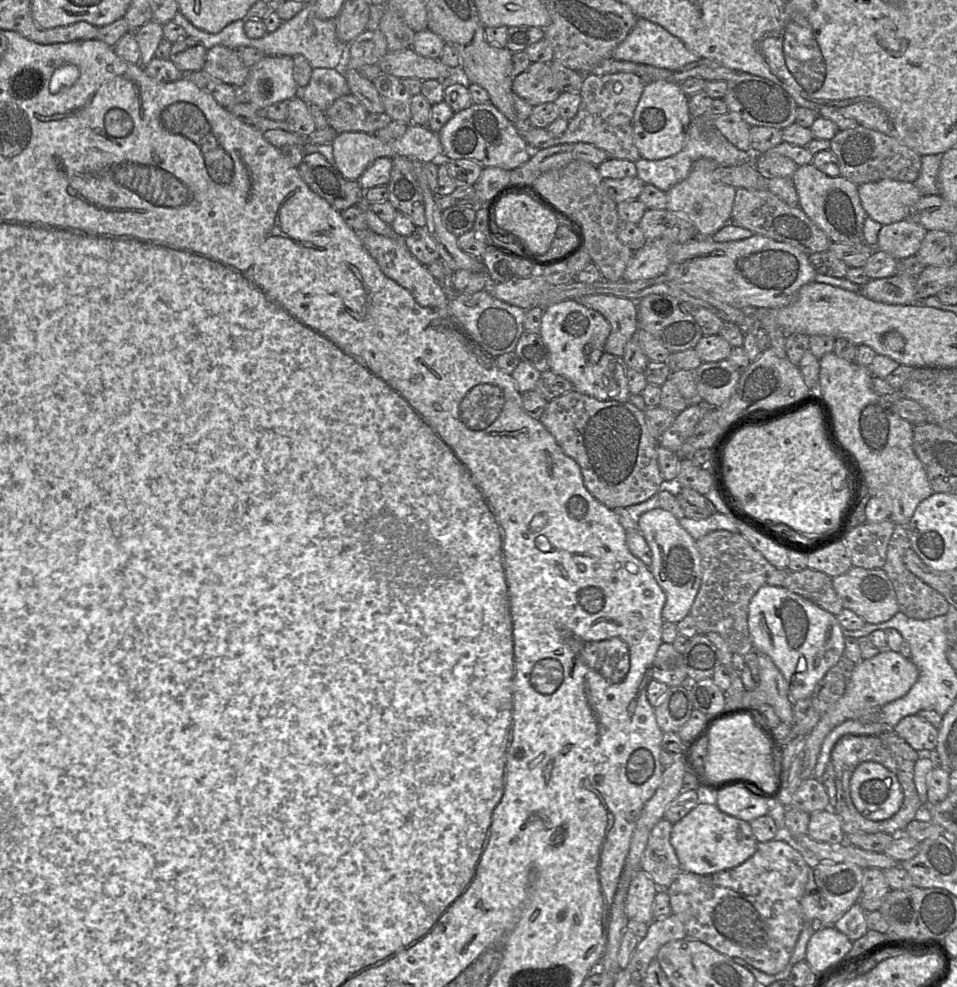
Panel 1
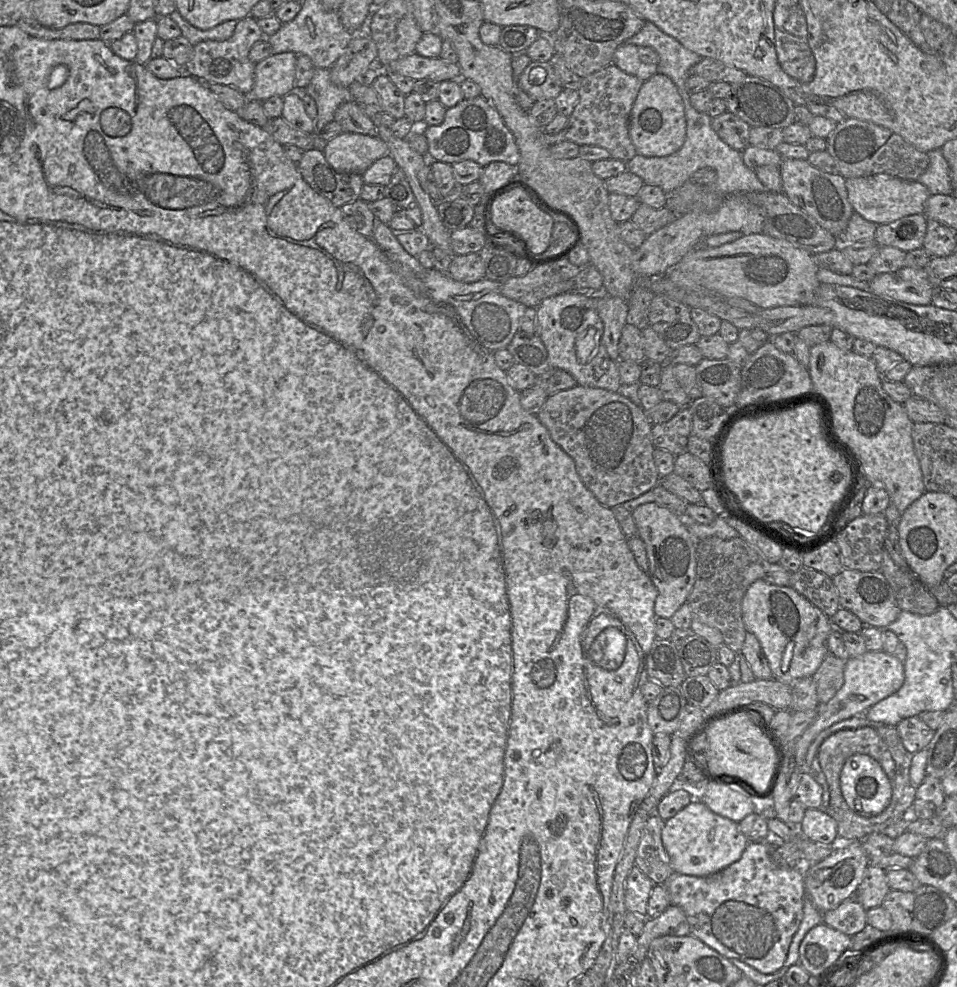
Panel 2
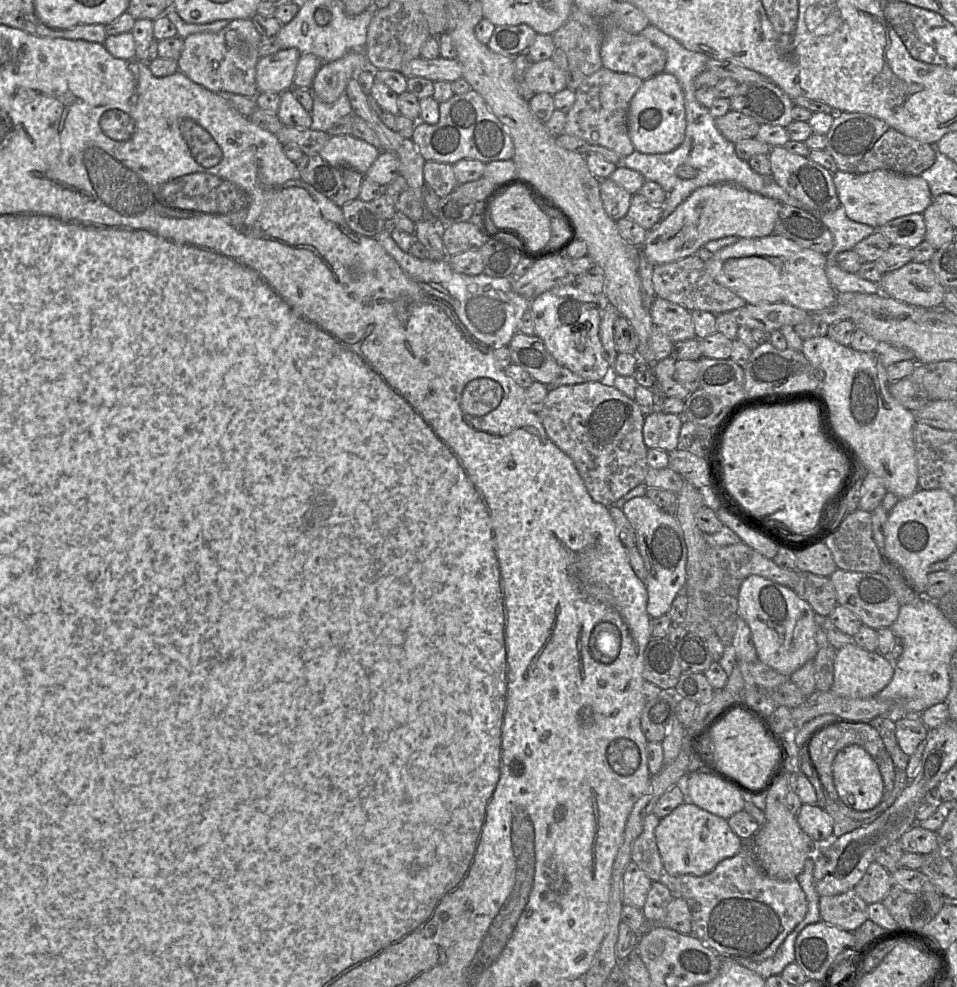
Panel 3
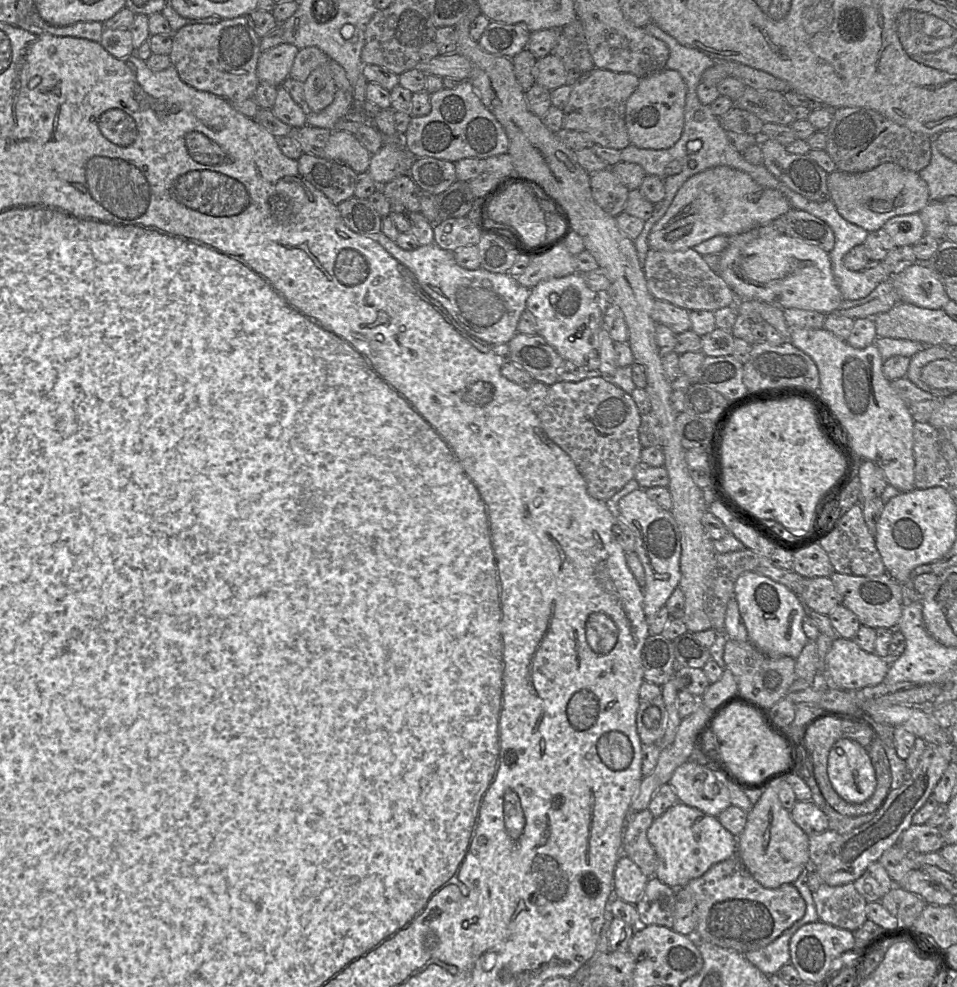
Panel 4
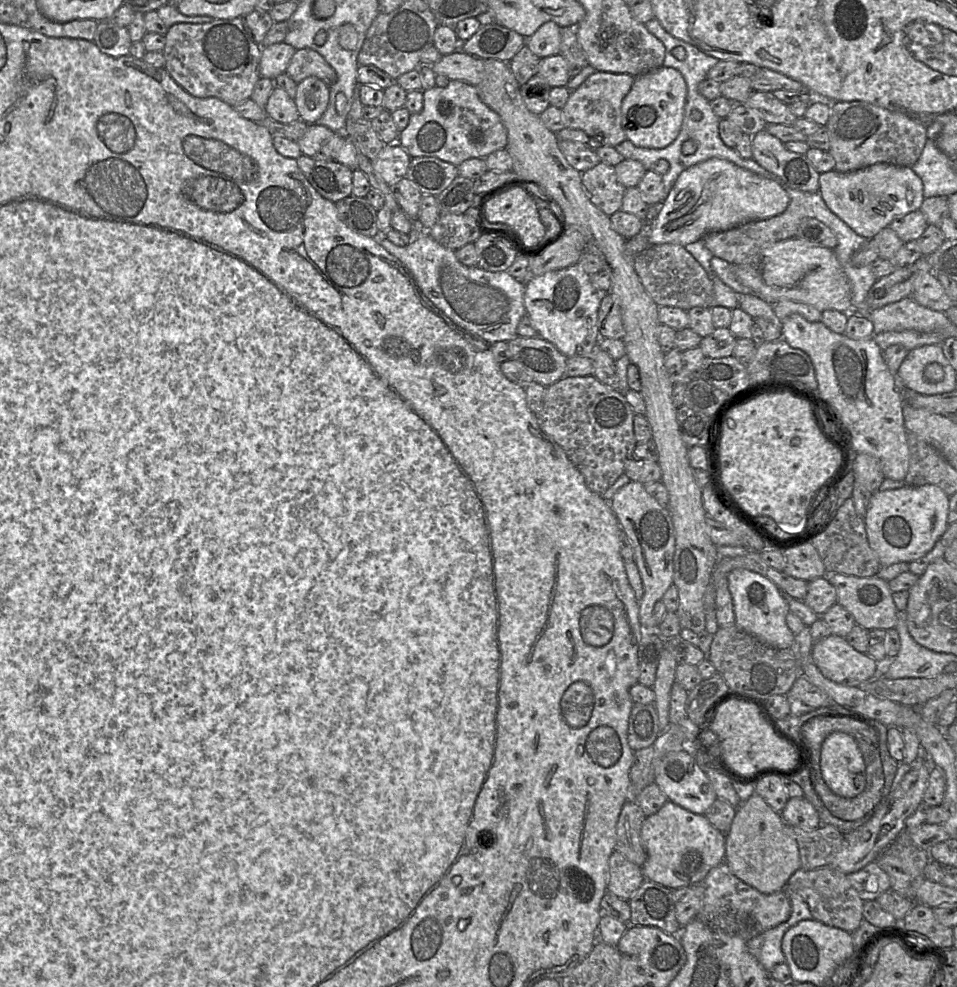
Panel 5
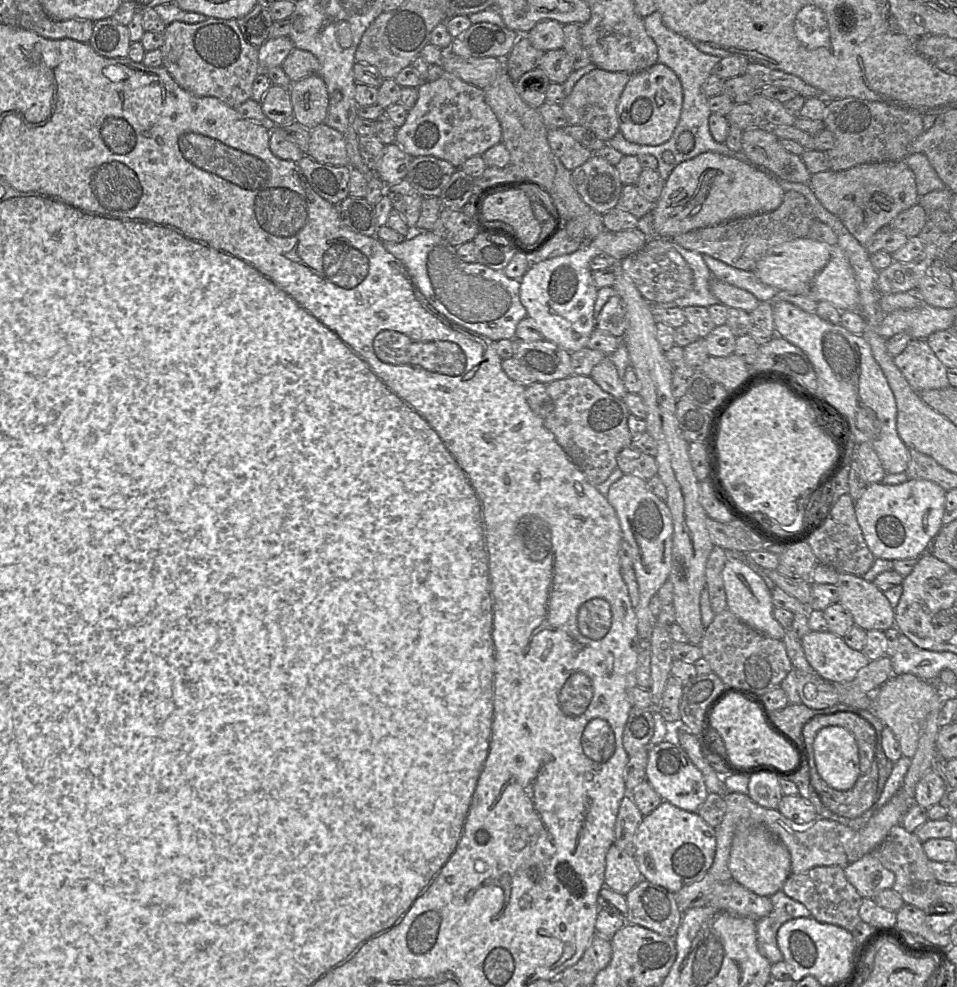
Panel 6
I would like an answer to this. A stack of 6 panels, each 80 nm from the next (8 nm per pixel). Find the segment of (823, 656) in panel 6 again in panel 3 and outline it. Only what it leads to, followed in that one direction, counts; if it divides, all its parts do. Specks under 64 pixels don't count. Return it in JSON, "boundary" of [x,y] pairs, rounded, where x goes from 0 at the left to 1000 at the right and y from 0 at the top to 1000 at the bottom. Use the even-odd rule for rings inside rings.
{"boundary":[[[886,652],[874,660],[871,669],[871,690],[868,700],[886,707],[907,707],[915,705],[931,690],[935,672],[917,660],[908,661],[896,652]]]}

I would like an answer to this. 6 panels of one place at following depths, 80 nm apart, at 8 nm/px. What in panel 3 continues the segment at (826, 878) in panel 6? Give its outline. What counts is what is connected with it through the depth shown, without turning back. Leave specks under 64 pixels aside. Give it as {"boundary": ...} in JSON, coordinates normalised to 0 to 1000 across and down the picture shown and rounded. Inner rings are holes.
{"boundary":[[[888,901],[880,906],[856,908],[858,932],[891,944],[907,930],[907,916]]]}

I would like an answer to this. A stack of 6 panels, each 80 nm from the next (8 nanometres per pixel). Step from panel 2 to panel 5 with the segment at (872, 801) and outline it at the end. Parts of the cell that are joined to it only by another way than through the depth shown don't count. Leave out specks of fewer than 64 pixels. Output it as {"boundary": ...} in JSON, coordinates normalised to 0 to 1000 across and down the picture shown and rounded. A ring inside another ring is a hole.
{"boundary":[[[871,742],[859,754],[858,783],[865,797],[883,809],[897,806],[905,797],[905,774],[896,751],[887,744]]]}

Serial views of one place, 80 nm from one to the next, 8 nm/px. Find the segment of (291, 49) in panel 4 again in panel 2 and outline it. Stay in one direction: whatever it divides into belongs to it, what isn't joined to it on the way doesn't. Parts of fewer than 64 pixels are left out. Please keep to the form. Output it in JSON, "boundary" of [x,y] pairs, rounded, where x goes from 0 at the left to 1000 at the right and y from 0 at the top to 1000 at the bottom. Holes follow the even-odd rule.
{"boundary":[[[305,53],[284,55],[268,64],[265,87],[260,100],[274,103],[284,97],[297,98],[307,93],[310,56]]]}

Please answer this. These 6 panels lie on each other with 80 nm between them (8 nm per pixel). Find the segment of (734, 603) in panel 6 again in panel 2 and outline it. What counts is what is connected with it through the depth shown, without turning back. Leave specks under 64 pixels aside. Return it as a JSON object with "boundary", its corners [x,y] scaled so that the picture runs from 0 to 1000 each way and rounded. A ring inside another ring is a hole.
{"boundary":[[[790,588],[775,607],[775,628],[781,640],[791,646],[809,687],[829,695],[836,687],[850,685],[865,663],[863,648],[867,626],[832,598]]]}

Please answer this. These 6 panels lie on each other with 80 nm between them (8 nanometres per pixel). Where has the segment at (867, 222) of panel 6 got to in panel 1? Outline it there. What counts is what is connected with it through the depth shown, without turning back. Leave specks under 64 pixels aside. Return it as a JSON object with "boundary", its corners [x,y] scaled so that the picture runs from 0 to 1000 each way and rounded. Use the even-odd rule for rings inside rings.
{"boundary":[[[932,181],[897,187],[897,196],[906,219],[922,228],[949,220],[963,199],[954,184]]]}

